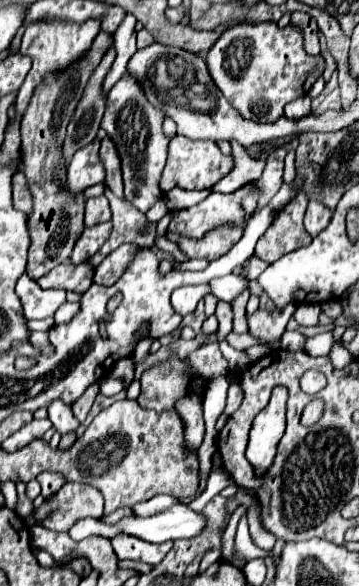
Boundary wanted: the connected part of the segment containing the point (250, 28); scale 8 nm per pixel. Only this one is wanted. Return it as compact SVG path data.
M274 21L244 23L226 29L208 51L206 63L228 103L238 109L242 117L260 123L282 117L284 105L304 97L324 73L324 57L306 53L302 29L294 25L278 27Z

